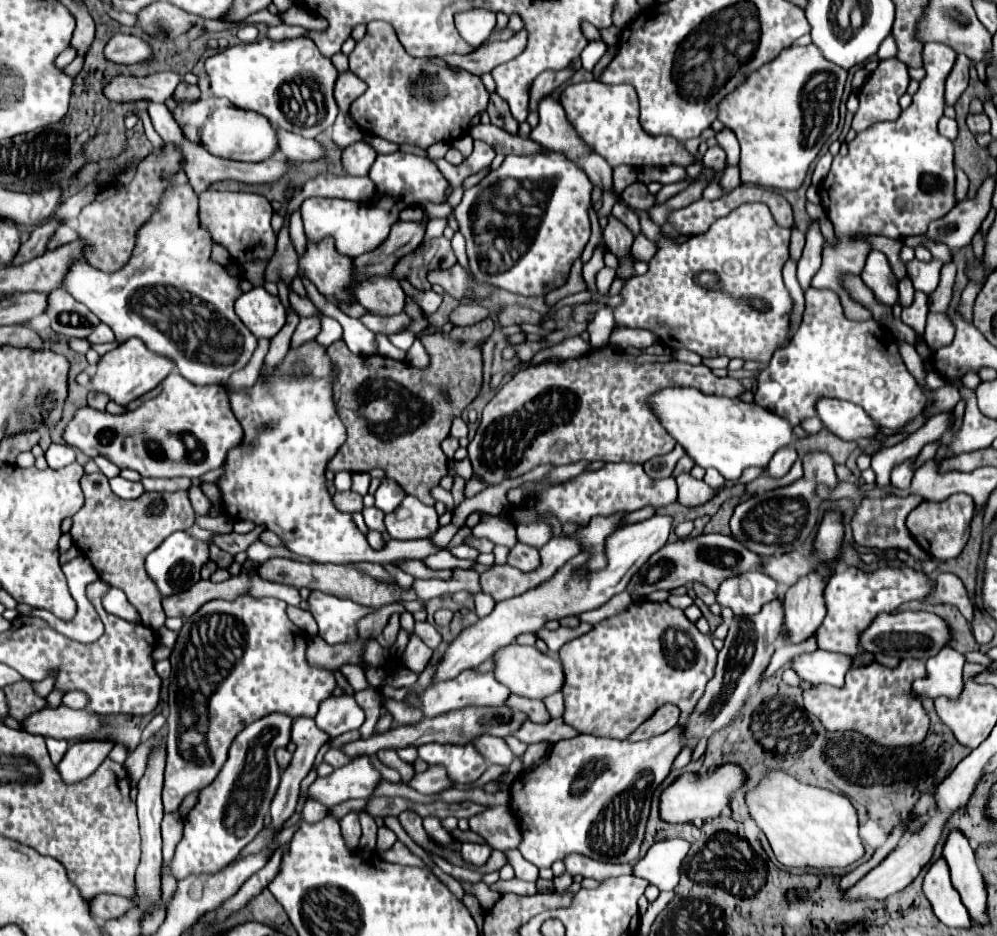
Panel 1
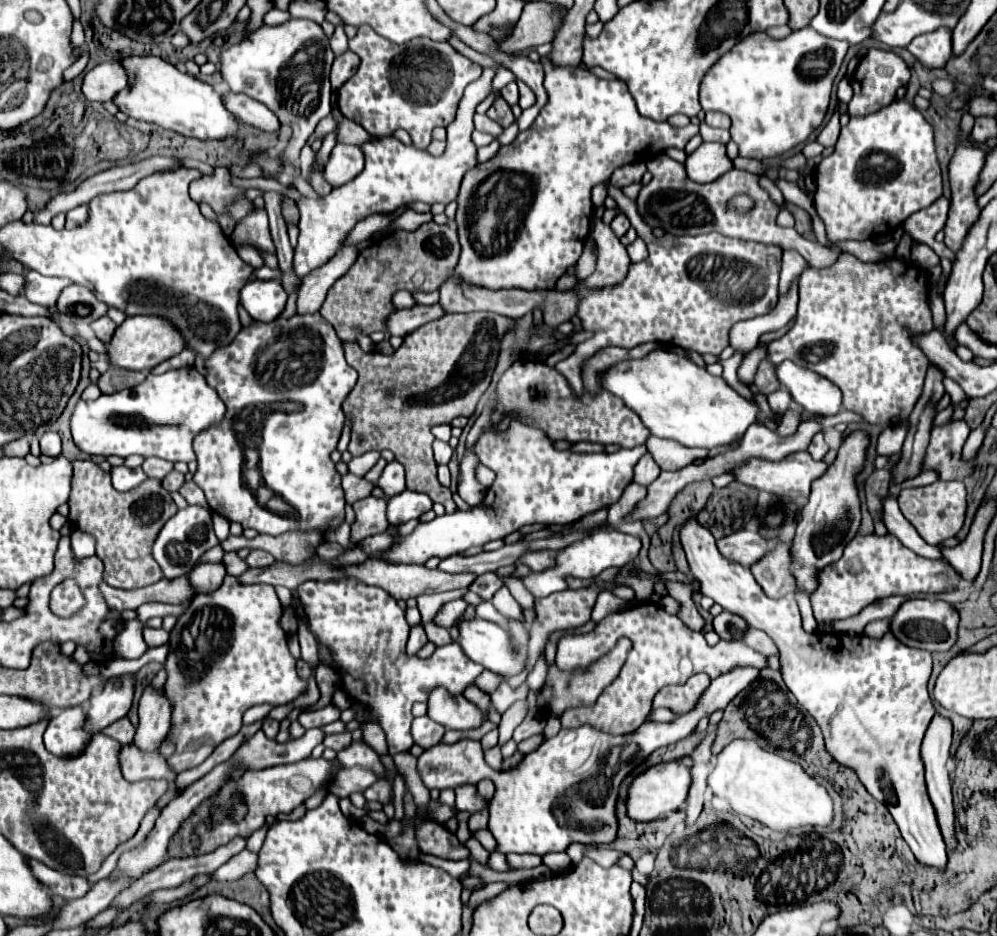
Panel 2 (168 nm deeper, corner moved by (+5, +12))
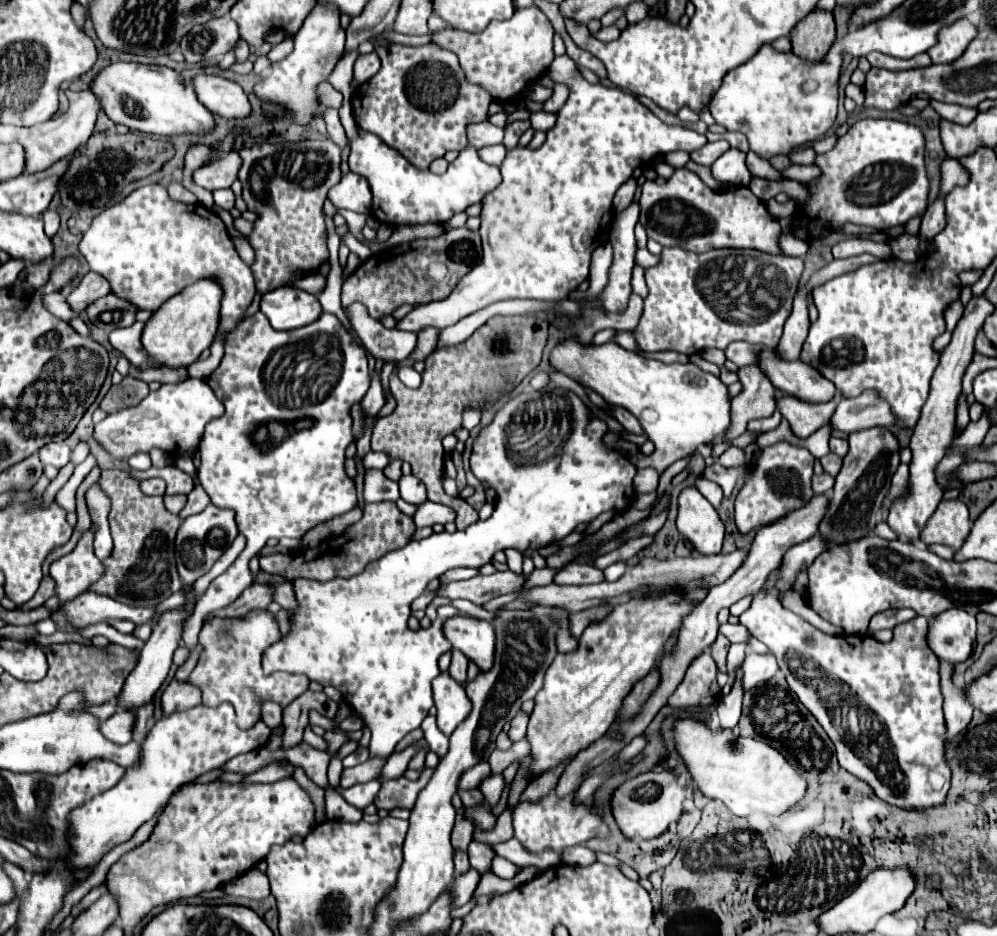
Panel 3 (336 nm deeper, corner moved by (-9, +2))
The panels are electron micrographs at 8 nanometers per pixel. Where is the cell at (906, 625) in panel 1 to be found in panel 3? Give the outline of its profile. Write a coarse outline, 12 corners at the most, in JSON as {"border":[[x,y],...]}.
{"border":[[948,609],[930,619],[928,647],[948,663],[972,655],[976,617]]}

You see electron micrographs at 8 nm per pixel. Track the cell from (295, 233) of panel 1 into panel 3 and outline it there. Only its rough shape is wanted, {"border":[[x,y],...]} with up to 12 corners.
{"border":[[374,371],[372,385],[360,407],[368,419],[376,419],[384,395],[380,375]]}

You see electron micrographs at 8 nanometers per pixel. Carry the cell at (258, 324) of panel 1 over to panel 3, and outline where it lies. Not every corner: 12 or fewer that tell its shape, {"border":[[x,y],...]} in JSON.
{"border":[[292,285],[262,295],[260,311],[274,329],[316,321],[318,297]]}

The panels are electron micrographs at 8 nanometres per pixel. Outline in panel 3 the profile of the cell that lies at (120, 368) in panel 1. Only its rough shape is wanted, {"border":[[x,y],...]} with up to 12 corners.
{"border":[[186,287],[148,319],[158,367],[188,367],[216,337],[220,289]]}

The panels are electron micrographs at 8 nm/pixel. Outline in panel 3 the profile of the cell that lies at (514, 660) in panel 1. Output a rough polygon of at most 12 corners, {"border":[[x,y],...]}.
{"border":[[452,617],[444,633],[482,671],[494,667],[494,625]]}

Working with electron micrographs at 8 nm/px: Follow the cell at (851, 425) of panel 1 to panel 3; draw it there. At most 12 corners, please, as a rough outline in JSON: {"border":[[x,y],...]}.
{"border":[[764,351],[758,365],[776,389],[806,403],[838,395],[800,359]]}

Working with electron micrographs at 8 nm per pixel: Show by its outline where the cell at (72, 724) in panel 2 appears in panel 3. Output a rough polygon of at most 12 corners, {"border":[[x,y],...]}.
{"border":[[116,711],[100,723],[100,733],[112,743],[132,739],[134,713]]}

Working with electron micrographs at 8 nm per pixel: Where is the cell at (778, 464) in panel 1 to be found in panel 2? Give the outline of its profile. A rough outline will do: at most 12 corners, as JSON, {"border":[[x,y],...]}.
{"border":[[790,407],[776,433],[792,435],[802,421],[802,409]]}

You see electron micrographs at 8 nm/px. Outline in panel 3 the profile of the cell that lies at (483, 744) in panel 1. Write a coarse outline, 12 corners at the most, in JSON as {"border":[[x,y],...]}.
{"border":[[448,673],[432,683],[440,731],[472,711],[466,691]]}

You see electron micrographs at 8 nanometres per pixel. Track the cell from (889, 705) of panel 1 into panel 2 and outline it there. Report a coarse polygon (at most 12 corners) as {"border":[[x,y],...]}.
{"border":[[690,517],[702,595],[762,629],[828,753],[924,865],[946,843],[920,743],[932,655],[808,633]]}

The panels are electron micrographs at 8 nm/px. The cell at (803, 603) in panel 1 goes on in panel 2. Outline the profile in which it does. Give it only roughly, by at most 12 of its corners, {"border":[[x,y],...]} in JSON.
{"border":[[852,431],[812,483],[792,541],[796,585],[818,587],[862,511],[870,435]]}

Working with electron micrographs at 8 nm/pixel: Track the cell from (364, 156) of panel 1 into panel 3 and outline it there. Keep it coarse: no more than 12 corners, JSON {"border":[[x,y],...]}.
{"border":[[346,173],[330,189],[338,209],[368,213],[372,193],[362,175]]}

